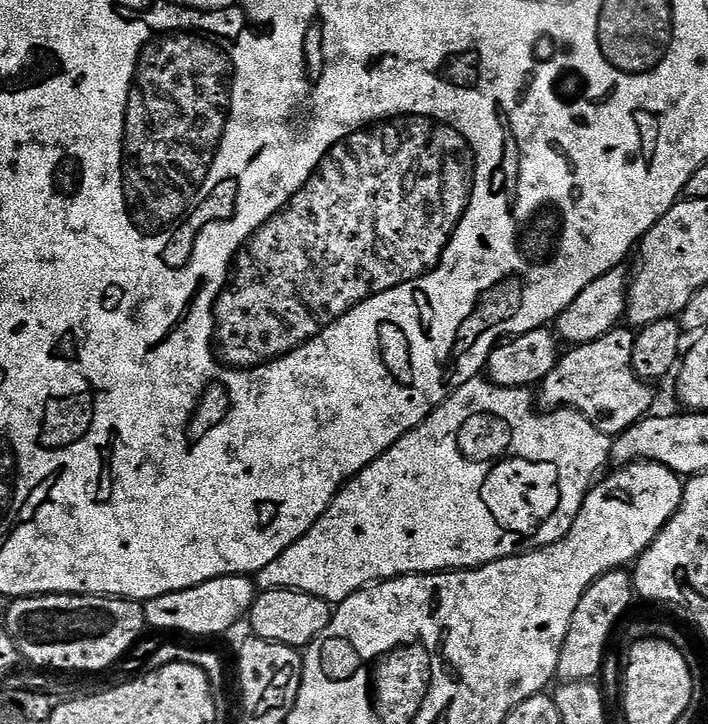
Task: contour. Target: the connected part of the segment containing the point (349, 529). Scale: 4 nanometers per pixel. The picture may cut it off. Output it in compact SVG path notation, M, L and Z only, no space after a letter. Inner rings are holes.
M477 378L457 388L418 427L398 438L398 442L394 442L390 450L383 452L377 460L370 462L370 466L366 466L357 476L353 476L330 502L322 518L314 522L308 533L298 538L298 542L289 546L278 559L270 562L270 566L255 573L254 583L257 589L295 588L297 592L305 592L329 602L339 602L373 582L395 580L398 576L480 568L483 564L520 556L524 552L532 552L536 548L545 548L558 542L568 533L570 526L574 526L574 518L578 518L589 488L605 471L604 463L607 465L611 461L613 437L595 428L581 412L575 412L573 408L557 408L536 413L532 412L532 404L534 408L534 396L529 389L501 388L487 378Z

